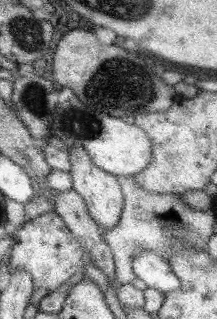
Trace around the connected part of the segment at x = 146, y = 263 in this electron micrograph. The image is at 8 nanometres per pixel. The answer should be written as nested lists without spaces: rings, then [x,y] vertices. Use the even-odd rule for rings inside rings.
[[[141,251],[132,260],[132,270],[135,278],[146,283],[147,288],[160,292],[172,292],[180,288],[180,279],[172,272],[170,263],[151,251]]]

